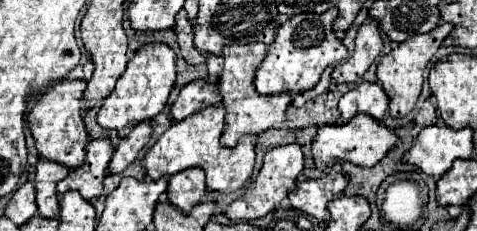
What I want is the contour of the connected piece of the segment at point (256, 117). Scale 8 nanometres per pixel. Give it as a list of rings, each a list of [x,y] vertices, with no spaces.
[[[252,42],[252,44],[230,44],[222,48],[224,58],[224,70],[220,72],[218,80],[218,92],[222,96],[222,104],[226,108],[226,130],[220,138],[222,146],[236,146],[240,136],[244,134],[262,134],[264,130],[272,128],[278,122],[284,122],[286,108],[290,106],[288,94],[276,94],[276,96],[260,96],[254,88],[254,70],[260,66],[266,54],[266,44]]]

